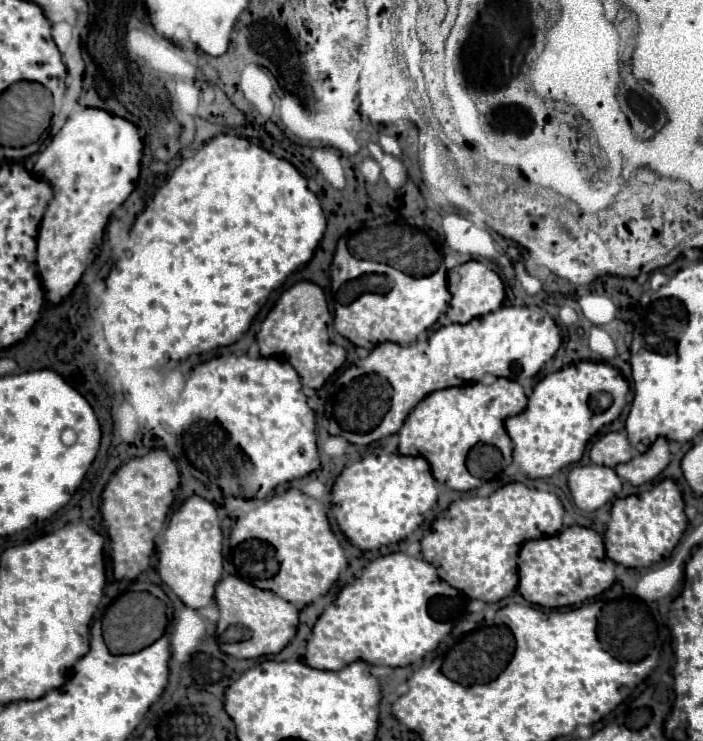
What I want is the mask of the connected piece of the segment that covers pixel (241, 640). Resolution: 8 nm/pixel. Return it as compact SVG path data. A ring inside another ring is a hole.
M226 576L216 586L216 604L220 620L216 626L216 638L220 648L234 658L260 658L278 654L298 630L298 608L272 592L254 588L250 582L238 576Z

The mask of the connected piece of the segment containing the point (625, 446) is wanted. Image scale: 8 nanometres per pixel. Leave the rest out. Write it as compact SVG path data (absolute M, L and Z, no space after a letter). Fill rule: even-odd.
M608 432L590 448L590 460L594 464L602 464L610 468L622 462L628 462L632 456L634 456L634 450L624 432Z

